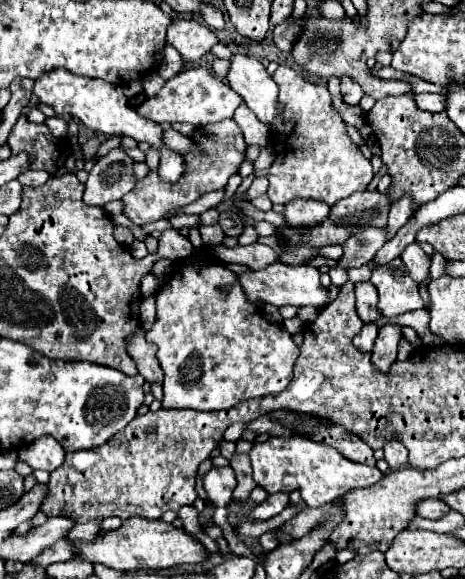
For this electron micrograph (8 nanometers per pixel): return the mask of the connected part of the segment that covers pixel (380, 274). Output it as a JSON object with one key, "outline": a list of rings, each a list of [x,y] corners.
{"outline":[[[400,257],[388,265],[372,265],[370,281],[378,289],[378,309],[384,317],[396,317],[406,311],[424,307],[418,285],[409,277]]]}

